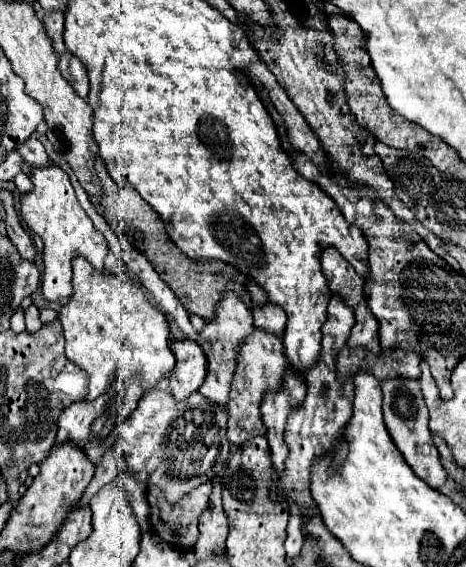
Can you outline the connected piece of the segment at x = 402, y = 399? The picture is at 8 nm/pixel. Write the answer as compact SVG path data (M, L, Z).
M395 378L395 380L385 380L381 382L383 390L383 418L385 426L397 446L399 452L403 452L405 462L411 466L411 470L431 488L441 490L441 486L447 480L447 472L439 462L439 452L433 444L431 430L427 426L429 422L429 412L423 400L423 392L419 388L419 380L409 380L409 378Z

